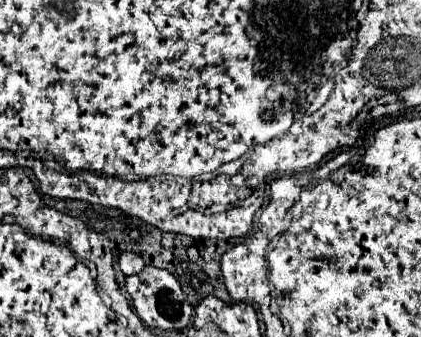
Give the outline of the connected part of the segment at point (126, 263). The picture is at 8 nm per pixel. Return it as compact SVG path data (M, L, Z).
M123 251L121 257L119 257L119 267L125 275L131 275L131 273L141 273L141 269L145 267L145 261L135 255L135 253L129 253L129 251Z

